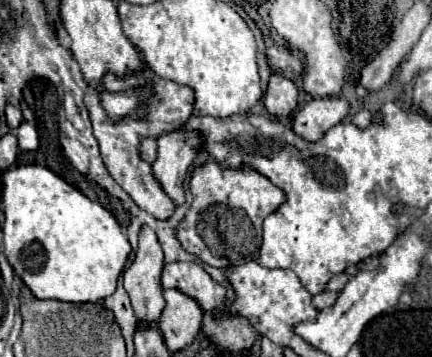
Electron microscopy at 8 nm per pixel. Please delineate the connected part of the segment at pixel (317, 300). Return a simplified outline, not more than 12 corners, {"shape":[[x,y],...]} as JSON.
{"shape":[[318,293],[312,295],[316,309],[328,307],[334,303],[338,293]]}

